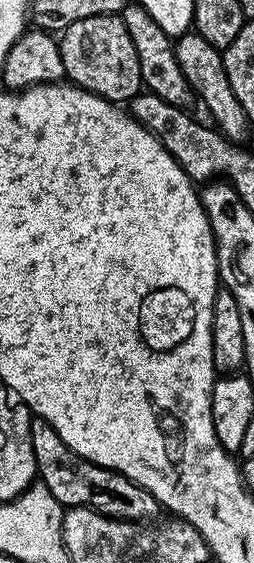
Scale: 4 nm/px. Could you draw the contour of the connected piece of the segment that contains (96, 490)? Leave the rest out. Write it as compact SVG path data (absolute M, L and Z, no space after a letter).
M33 418L30 425L30 445L34 449L39 482L44 483L50 493L54 493L54 497L65 509L88 507L91 511L109 515L112 519L129 521L152 521L157 518L156 514L161 514L162 508L150 492L117 471L91 463L86 457L74 453L74 449L70 449L66 441L58 437L58 433L45 419Z

